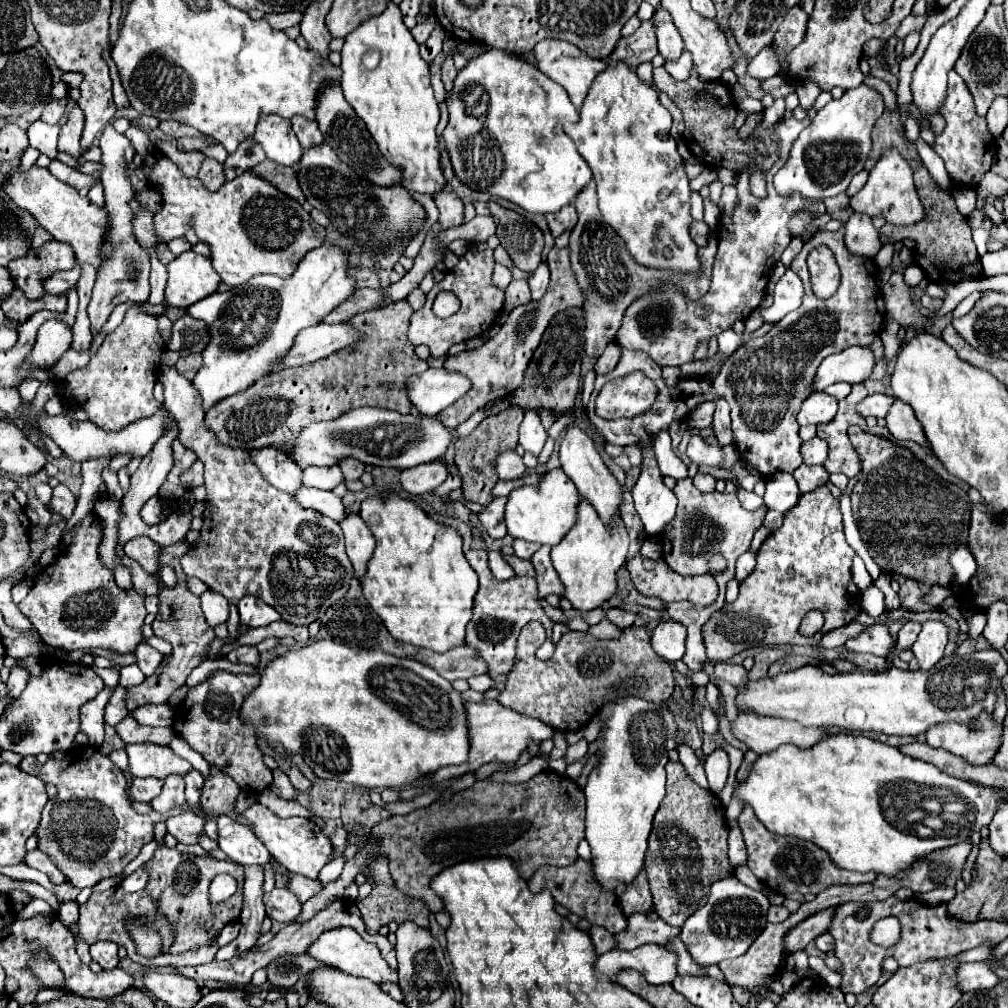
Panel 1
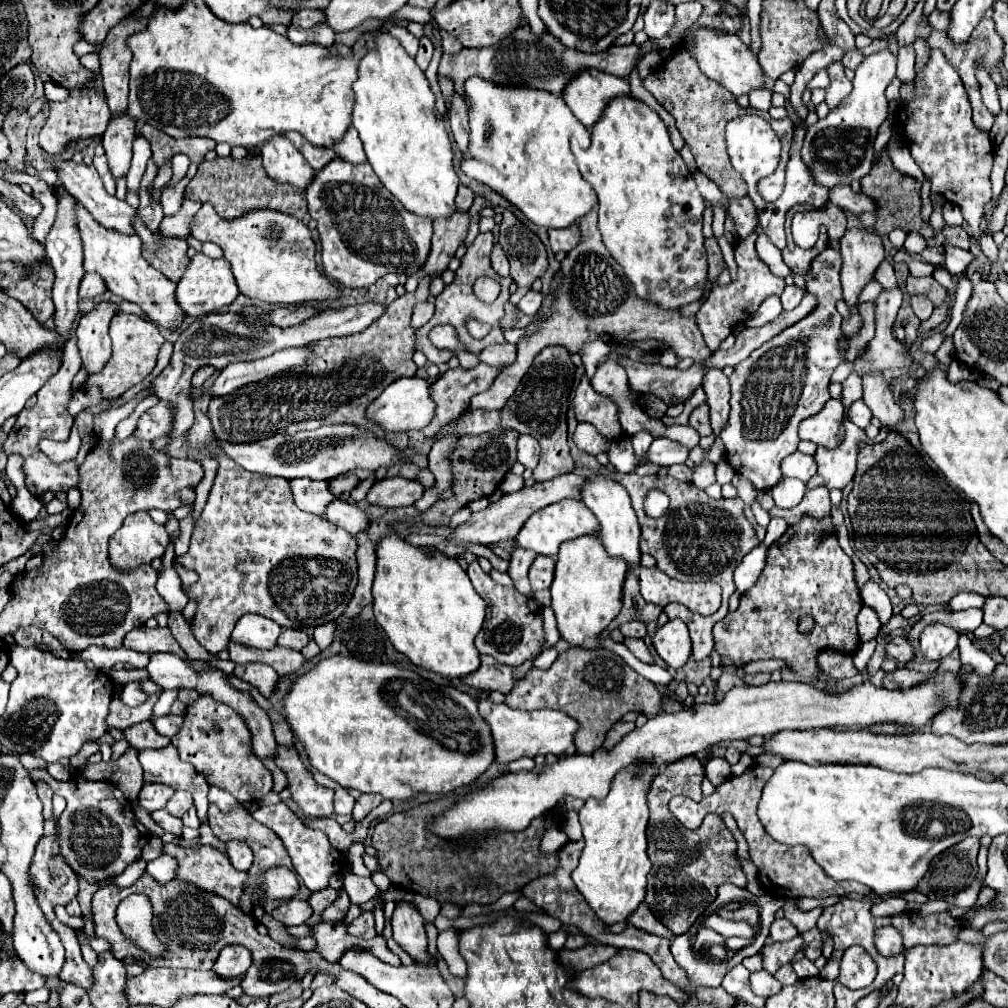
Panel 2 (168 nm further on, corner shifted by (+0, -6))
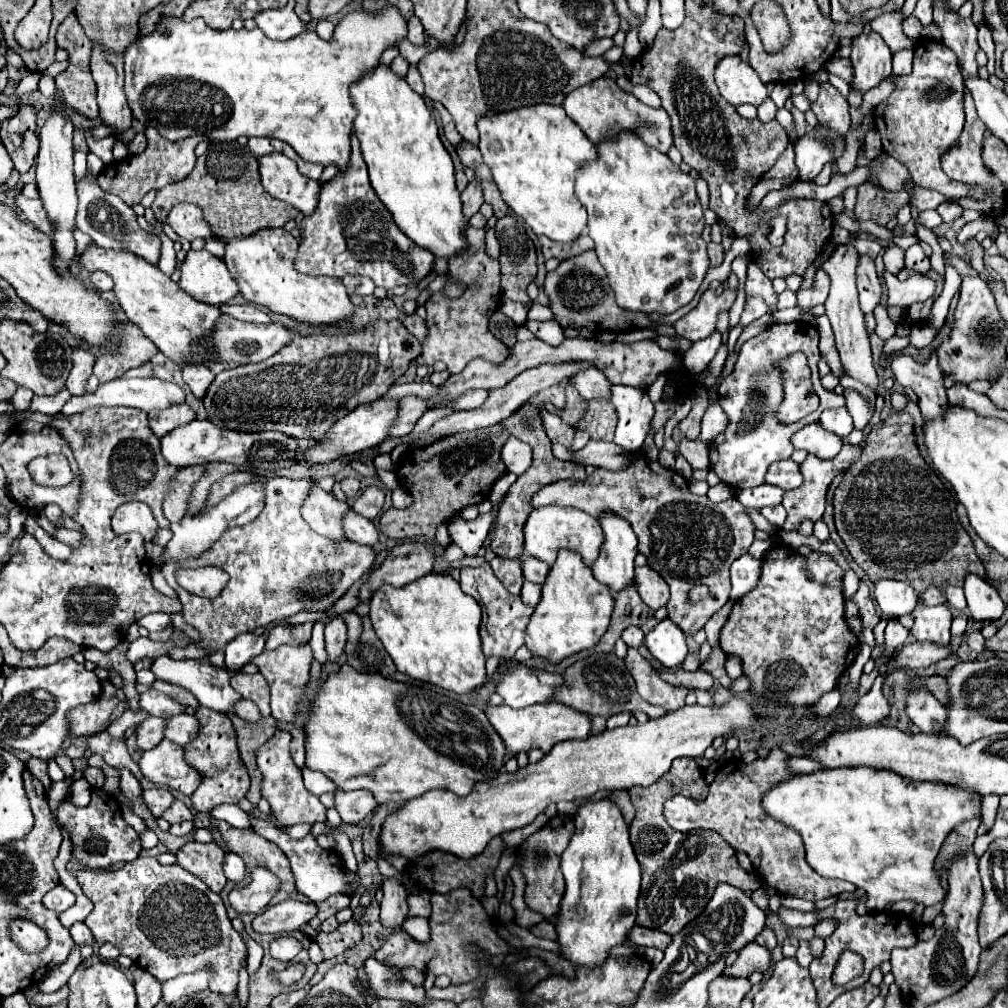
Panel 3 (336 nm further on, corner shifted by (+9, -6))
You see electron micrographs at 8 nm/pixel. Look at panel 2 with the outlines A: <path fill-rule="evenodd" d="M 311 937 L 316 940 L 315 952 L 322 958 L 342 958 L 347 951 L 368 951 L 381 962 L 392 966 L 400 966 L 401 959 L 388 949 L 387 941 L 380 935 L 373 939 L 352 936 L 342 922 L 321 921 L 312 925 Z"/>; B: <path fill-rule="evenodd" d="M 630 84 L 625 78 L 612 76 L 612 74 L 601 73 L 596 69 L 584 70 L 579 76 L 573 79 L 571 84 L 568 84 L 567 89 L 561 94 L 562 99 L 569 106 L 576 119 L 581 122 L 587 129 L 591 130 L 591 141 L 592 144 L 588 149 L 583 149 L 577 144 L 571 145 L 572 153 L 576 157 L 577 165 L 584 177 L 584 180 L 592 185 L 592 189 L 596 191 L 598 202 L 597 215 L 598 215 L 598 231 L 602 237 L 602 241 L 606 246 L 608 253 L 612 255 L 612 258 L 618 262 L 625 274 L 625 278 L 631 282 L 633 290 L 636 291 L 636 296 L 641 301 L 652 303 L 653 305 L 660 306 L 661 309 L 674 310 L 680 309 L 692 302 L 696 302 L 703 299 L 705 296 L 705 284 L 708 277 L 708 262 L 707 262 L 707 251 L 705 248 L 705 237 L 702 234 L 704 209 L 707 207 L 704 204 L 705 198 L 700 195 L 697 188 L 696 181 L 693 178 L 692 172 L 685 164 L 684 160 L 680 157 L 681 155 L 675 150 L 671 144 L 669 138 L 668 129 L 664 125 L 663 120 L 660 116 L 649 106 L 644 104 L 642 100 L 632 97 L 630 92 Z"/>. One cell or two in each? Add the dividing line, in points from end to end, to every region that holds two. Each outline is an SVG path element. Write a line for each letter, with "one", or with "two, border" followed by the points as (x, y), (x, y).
A: one
B: two, border (631, 97), (619, 96), (611, 100), (606, 105), (602, 115), (590, 129)

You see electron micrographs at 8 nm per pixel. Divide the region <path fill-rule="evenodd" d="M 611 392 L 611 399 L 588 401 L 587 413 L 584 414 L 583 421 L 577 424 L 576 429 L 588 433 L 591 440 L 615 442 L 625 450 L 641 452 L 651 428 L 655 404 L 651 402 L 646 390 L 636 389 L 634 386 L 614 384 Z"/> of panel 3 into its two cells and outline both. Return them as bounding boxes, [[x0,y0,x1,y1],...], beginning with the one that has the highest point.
[[610,384,655,452],[576,399,618,442]]

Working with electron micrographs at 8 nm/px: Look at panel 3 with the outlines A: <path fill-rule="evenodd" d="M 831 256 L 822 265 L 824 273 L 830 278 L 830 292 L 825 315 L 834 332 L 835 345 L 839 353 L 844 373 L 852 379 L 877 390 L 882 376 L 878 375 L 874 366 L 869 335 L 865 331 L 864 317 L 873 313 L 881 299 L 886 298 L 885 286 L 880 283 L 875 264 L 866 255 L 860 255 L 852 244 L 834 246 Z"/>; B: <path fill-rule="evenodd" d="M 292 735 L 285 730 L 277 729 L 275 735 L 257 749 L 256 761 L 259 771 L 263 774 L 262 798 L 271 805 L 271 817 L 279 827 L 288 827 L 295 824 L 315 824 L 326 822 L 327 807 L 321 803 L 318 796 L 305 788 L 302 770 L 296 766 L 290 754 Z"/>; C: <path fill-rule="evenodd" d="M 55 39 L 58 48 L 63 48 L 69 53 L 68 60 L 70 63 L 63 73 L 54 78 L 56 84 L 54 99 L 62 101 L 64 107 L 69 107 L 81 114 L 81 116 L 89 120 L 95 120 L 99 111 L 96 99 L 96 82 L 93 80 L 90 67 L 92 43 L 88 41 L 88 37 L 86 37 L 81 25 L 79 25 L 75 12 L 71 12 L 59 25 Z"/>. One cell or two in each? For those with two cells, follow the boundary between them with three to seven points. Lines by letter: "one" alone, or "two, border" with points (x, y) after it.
A: two, border (860, 255), (855, 270), (855, 284), (857, 301), (865, 315)
B: one
C: one

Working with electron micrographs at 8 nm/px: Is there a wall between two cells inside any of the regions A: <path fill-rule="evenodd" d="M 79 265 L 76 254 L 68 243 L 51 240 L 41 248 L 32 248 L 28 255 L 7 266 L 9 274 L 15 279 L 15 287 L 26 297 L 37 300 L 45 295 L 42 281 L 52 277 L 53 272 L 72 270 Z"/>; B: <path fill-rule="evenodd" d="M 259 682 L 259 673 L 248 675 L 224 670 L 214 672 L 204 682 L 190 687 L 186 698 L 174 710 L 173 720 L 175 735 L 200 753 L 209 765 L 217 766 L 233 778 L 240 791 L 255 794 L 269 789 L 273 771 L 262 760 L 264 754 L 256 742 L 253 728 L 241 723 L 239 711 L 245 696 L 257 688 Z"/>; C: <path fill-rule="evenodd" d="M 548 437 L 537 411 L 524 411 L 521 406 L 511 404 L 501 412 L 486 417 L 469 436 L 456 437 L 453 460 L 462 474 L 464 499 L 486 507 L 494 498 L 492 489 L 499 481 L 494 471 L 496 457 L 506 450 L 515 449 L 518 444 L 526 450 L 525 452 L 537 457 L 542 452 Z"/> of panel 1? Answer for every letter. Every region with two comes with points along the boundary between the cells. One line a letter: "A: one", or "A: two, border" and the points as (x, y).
A: one
B: one
C: two, border (525, 411), (518, 426), (519, 443)

